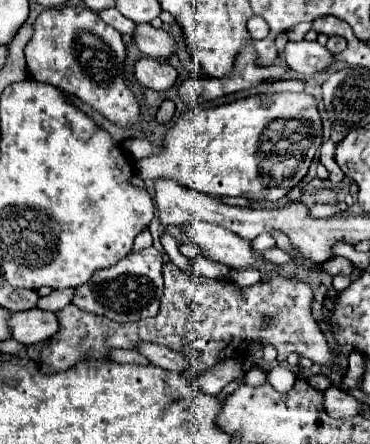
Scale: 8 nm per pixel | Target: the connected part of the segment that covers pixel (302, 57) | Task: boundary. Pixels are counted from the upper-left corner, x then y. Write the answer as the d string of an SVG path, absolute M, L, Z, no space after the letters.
M308 40L288 42L284 48L284 58L292 70L304 76L320 74L334 62L332 52L326 46Z

